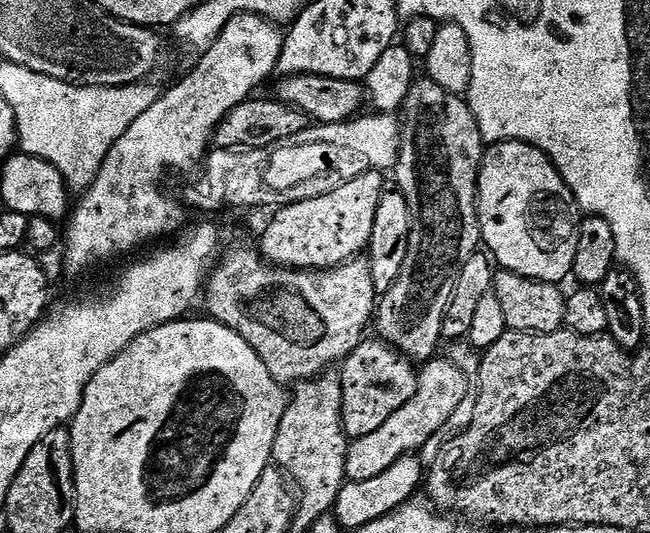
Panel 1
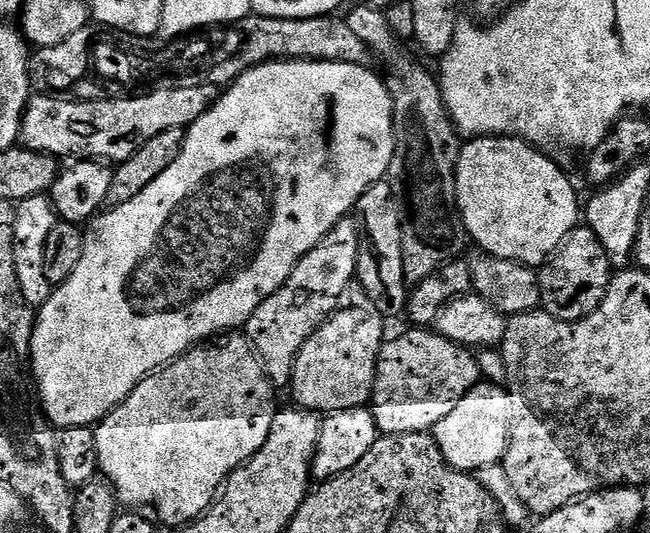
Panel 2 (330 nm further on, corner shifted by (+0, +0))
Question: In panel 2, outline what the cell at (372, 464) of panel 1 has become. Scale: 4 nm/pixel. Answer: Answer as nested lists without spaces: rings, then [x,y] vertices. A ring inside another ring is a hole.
[[[487,382],[475,384],[466,398],[462,398],[462,402],[458,402],[458,406],[454,406],[454,410],[450,410],[450,414],[436,424],[436,445],[442,450],[448,465],[459,472],[475,474],[480,468],[499,465],[512,437],[513,415],[512,398],[501,385]]]

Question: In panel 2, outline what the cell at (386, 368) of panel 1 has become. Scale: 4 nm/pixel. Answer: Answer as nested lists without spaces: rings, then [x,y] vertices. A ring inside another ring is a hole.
[[[408,330],[412,332],[404,332],[401,336],[396,336],[385,339],[381,348],[380,356],[377,358],[376,377],[373,382],[373,390],[370,401],[370,409],[373,415],[376,416],[376,421],[379,424],[379,431],[386,436],[393,436],[394,434],[410,434],[411,432],[427,432],[431,433],[435,429],[438,422],[442,422],[442,418],[446,418],[446,414],[450,414],[450,410],[454,410],[454,406],[458,406],[458,402],[462,402],[462,398],[466,398],[466,394],[475,384],[481,383],[482,377],[480,375],[480,365],[477,357],[473,355],[469,349],[465,348],[463,344],[456,344],[452,340],[446,339],[435,330]]]

